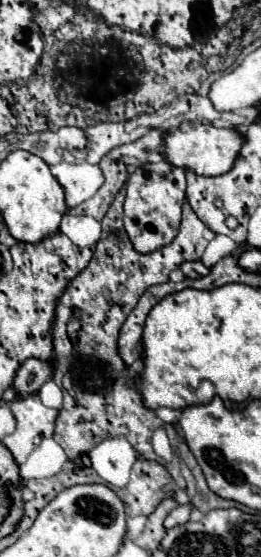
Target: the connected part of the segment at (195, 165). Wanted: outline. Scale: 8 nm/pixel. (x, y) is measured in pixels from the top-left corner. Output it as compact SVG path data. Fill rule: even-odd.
M185 121L179 129L167 133L163 153L175 167L193 169L197 175L223 175L233 167L241 153L241 135L237 135L235 127L213 127L211 123Z

